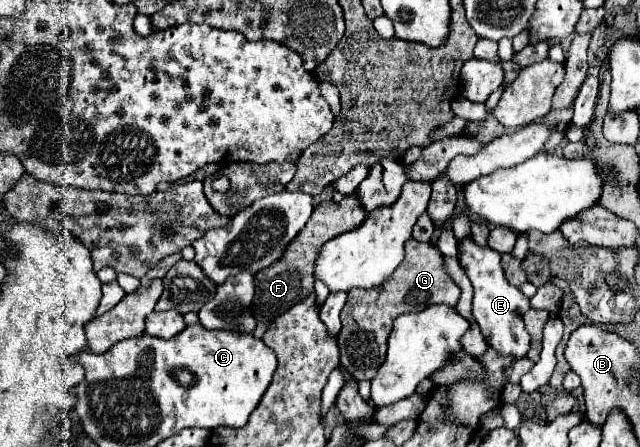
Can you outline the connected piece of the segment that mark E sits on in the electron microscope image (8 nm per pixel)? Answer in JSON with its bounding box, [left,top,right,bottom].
[458,235,530,359]

